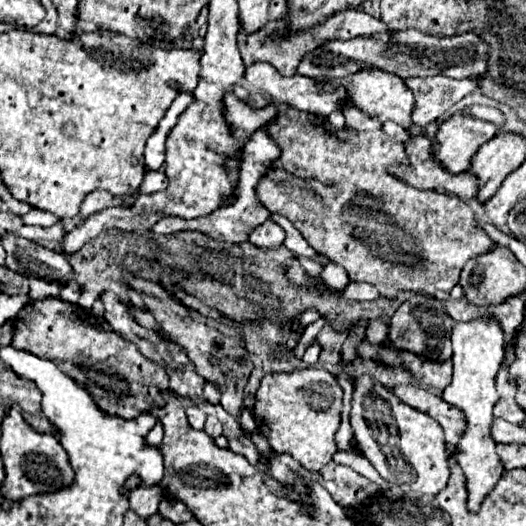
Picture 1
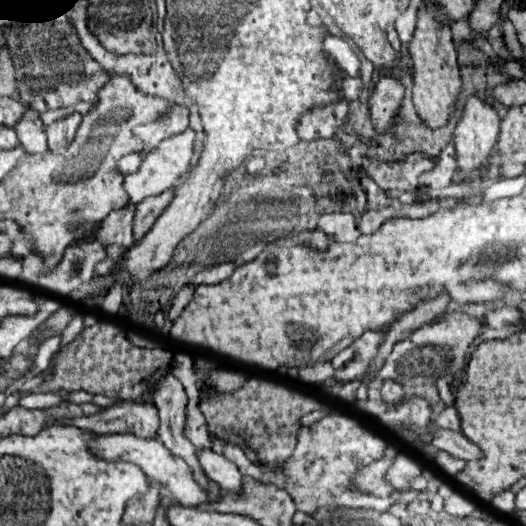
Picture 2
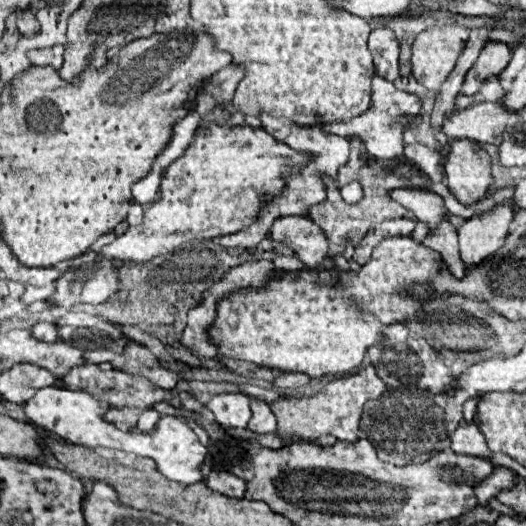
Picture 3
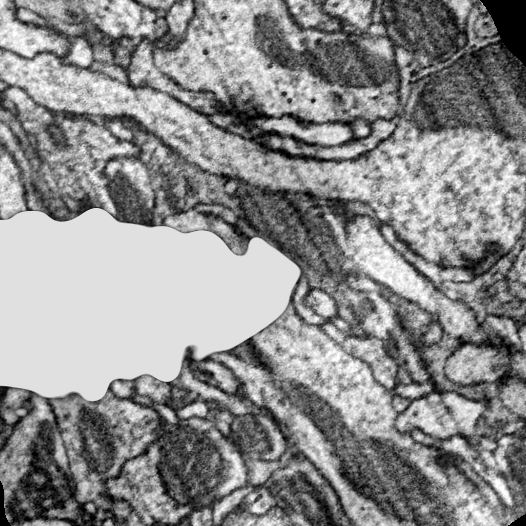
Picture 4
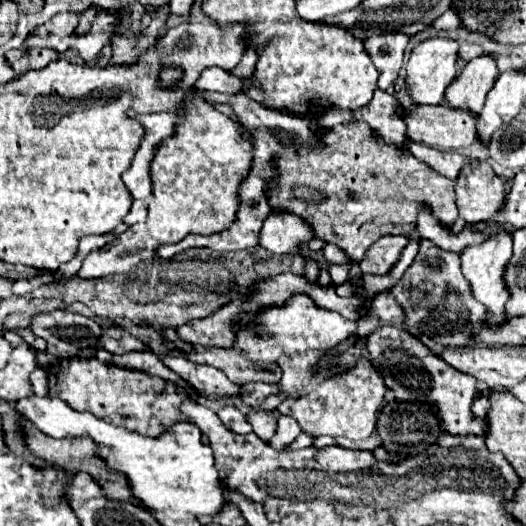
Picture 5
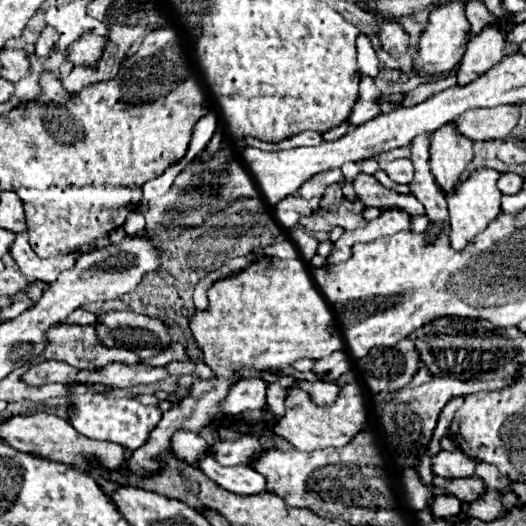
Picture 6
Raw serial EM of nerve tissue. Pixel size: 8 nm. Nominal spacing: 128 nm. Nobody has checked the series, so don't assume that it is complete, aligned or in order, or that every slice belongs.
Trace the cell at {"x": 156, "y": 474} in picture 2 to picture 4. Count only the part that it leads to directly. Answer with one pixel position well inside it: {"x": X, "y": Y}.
{"x": 8, "y": 193}

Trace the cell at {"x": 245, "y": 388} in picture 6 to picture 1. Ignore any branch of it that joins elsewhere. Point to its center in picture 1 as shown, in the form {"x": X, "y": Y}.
{"x": 197, "y": 419}

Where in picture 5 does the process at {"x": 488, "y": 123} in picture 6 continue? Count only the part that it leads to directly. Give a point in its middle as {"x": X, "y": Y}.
{"x": 437, "y": 126}

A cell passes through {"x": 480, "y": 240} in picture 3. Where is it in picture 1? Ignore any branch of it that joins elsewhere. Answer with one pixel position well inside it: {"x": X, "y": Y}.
{"x": 478, "y": 346}

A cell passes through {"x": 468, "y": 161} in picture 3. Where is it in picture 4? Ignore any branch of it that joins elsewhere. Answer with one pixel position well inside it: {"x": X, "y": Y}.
{"x": 486, "y": 362}

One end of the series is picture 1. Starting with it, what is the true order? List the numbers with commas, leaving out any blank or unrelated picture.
1, 5, 3, 6, 4, 2

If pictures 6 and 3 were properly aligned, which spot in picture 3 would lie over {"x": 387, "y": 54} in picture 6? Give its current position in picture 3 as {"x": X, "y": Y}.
{"x": 401, "y": 48}

